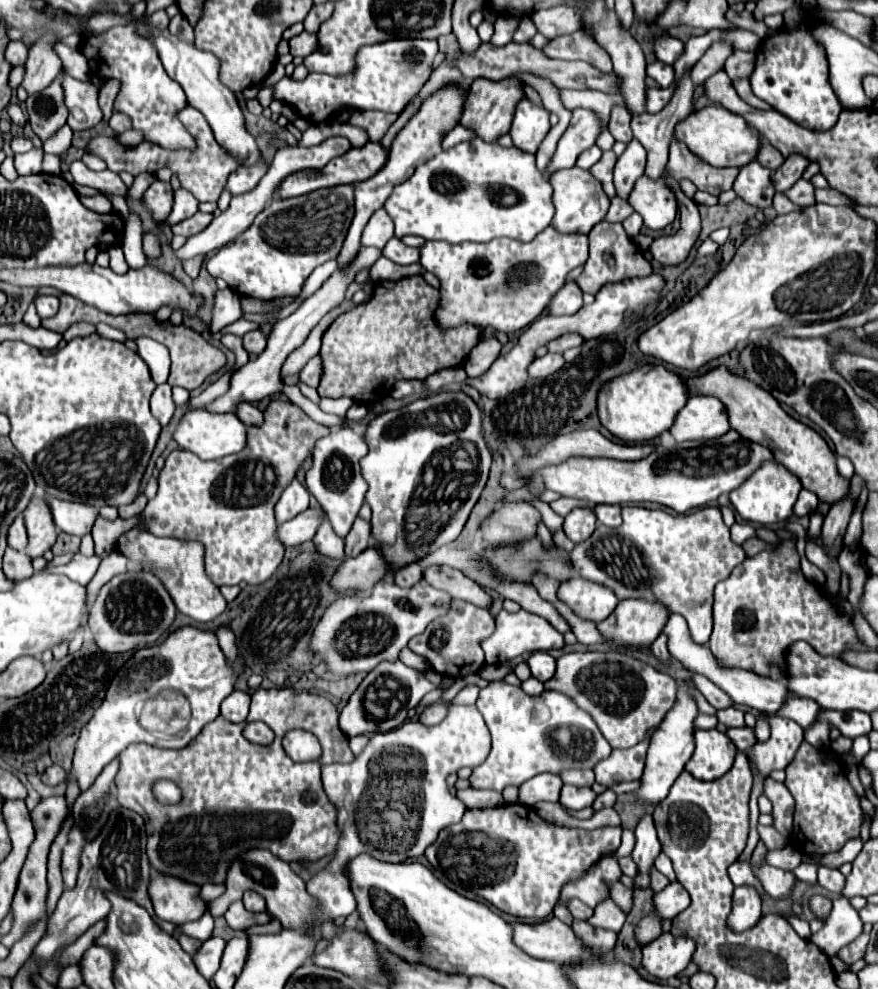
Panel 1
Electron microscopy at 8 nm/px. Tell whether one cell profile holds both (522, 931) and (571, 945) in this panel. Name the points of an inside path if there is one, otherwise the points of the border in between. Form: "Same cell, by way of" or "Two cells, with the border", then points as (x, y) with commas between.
Same cell, by way of (547, 937)

